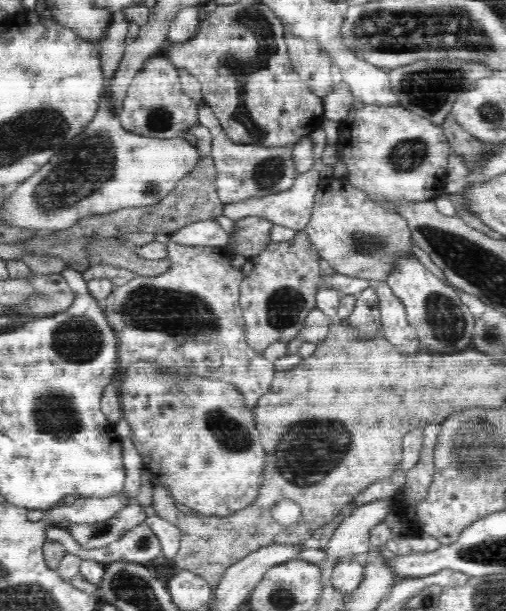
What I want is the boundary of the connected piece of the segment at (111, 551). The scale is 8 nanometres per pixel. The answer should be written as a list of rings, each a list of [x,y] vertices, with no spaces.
[[[143,521],[130,529],[121,539],[100,548],[85,547],[69,533],[66,527],[47,527],[47,539],[61,542],[67,552],[104,564],[129,562],[151,564],[162,557],[161,542],[155,532]]]

